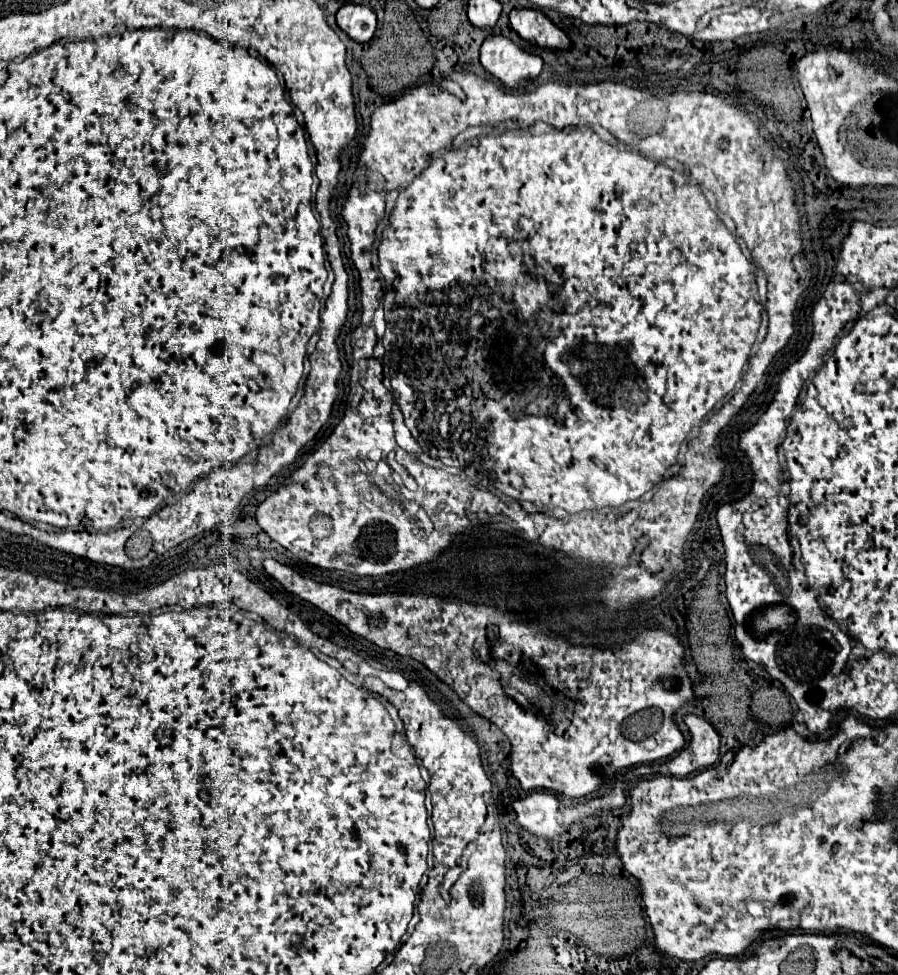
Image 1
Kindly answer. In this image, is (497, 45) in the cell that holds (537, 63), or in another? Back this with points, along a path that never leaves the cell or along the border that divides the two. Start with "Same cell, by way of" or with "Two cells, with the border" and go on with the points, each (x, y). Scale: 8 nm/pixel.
Same cell, by way of (507, 50)

